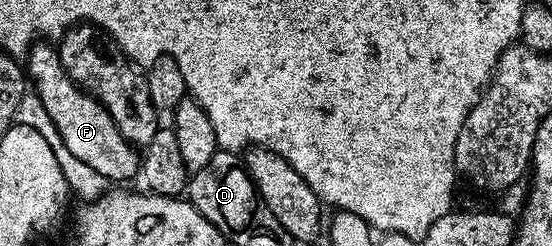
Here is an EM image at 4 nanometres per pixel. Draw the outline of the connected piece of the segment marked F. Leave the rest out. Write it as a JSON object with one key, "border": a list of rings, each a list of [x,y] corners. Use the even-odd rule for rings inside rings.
{"border":[[[35,44],[28,51],[29,58],[28,78],[32,83],[33,93],[37,94],[39,100],[42,101],[44,112],[48,112],[48,116],[52,118],[52,123],[56,126],[56,131],[59,132],[64,147],[68,148],[77,159],[88,164],[93,171],[106,177],[110,184],[126,184],[129,183],[126,182],[129,178],[137,179],[140,174],[139,151],[128,140],[124,140],[120,128],[116,128],[112,116],[108,116],[105,108],[91,94],[81,90],[68,76],[68,72],[64,72],[58,59],[57,49],[50,44]]]}

